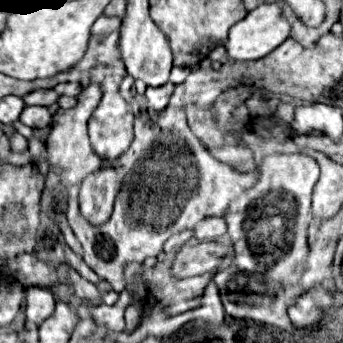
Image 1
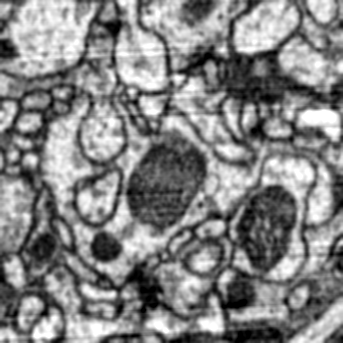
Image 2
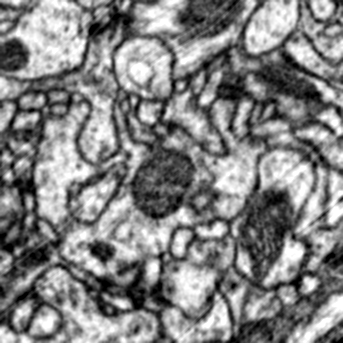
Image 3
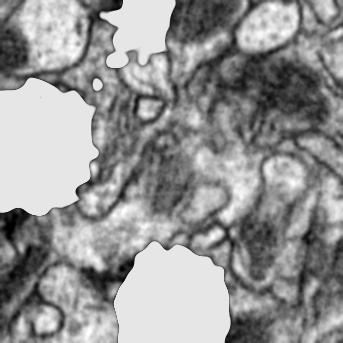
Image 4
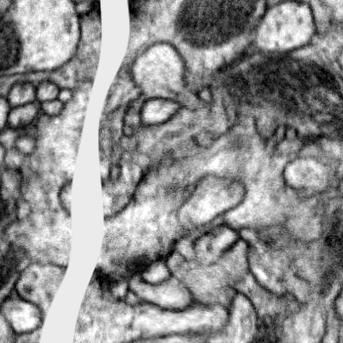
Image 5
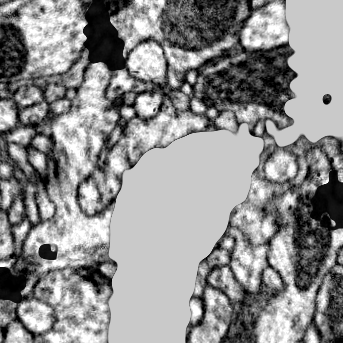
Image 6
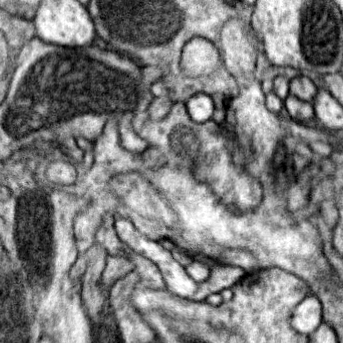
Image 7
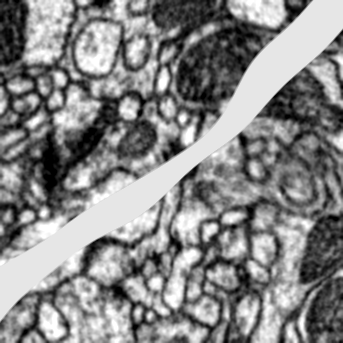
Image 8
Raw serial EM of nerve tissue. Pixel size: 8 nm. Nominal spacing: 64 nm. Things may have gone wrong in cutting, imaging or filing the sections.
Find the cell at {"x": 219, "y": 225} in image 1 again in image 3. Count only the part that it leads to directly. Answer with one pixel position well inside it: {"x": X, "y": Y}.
{"x": 215, "y": 229}

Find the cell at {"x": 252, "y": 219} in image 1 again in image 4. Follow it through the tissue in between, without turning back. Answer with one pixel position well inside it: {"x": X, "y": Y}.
{"x": 261, "y": 253}

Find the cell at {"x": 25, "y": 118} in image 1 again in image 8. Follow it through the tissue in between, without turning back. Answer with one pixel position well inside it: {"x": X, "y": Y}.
{"x": 28, "y": 104}

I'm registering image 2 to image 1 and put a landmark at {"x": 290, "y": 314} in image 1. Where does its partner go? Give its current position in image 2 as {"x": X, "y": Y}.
{"x": 289, "y": 305}

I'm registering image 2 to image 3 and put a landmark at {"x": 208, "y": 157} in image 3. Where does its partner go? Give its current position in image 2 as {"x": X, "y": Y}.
{"x": 216, "y": 158}

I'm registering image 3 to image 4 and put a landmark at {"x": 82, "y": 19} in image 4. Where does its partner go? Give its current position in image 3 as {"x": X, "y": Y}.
{"x": 83, "y": 25}

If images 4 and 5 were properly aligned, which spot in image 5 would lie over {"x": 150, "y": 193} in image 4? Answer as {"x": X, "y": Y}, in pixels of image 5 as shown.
{"x": 159, "y": 194}

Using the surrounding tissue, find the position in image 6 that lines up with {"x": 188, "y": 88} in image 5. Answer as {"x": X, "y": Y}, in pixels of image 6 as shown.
{"x": 171, "y": 82}

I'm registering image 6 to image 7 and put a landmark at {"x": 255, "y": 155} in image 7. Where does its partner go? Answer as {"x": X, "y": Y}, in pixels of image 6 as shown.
{"x": 84, "y": 153}

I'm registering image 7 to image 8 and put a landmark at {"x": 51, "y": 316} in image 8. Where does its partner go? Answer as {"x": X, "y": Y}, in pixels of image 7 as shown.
{"x": 307, "y": 310}

